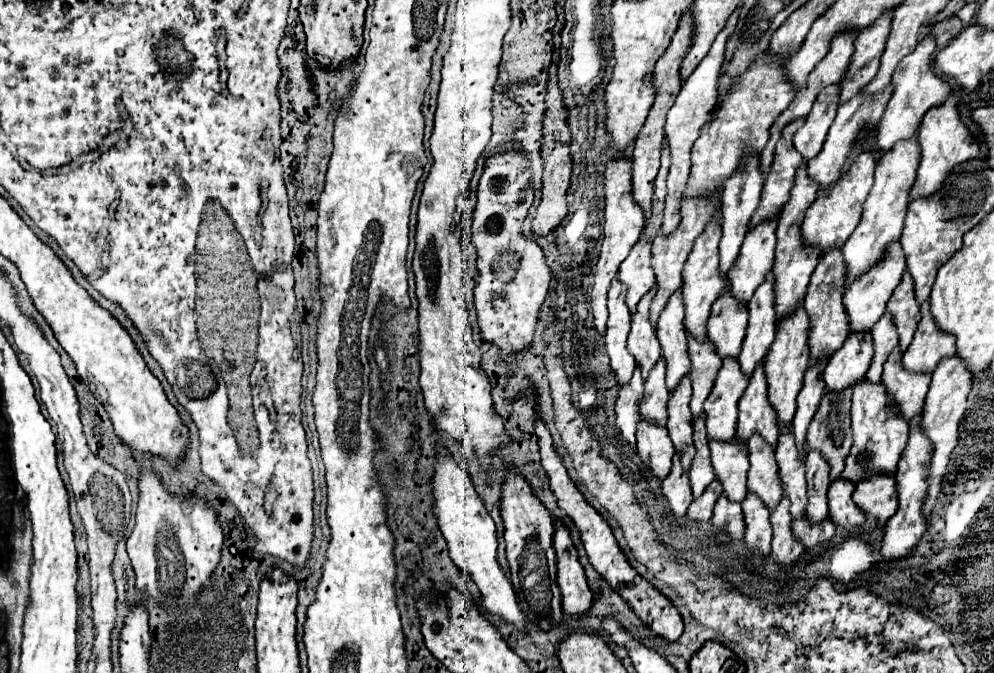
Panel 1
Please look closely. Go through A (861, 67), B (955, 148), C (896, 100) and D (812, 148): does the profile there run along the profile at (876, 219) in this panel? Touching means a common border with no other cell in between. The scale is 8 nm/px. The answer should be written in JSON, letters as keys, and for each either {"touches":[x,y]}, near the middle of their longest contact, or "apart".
{"A":"apart","B":{"touches":[916,168]},"C":{"touches":[896,143]},"D":"apart"}

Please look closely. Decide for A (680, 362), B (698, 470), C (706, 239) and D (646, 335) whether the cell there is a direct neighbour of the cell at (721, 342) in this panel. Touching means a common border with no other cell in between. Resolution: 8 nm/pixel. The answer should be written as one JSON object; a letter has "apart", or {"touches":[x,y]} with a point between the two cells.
{"A":"apart","B":"apart","C":{"touches":[709,315]},"D":"apart"}

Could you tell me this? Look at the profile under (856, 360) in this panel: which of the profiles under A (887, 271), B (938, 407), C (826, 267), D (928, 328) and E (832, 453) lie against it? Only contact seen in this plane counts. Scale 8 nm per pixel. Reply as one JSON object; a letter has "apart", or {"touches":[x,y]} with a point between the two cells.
{"A":{"touches":[859,334]},"B":"apart","C":{"touches":[841,347]},"D":"apart","E":{"touches":[838,391]}}

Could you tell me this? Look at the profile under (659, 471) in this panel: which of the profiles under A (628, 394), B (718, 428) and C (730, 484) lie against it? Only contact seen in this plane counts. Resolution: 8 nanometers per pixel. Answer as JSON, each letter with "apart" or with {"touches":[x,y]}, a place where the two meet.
{"A":{"touches":[635,434]},"B":"apart","C":"apart"}

